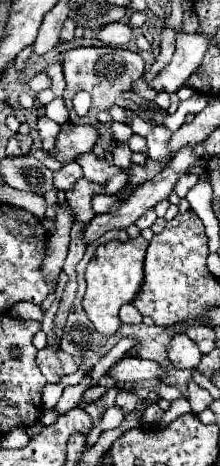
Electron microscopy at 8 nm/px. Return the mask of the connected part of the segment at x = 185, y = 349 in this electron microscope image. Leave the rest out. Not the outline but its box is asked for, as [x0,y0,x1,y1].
[167,334,201,368]

